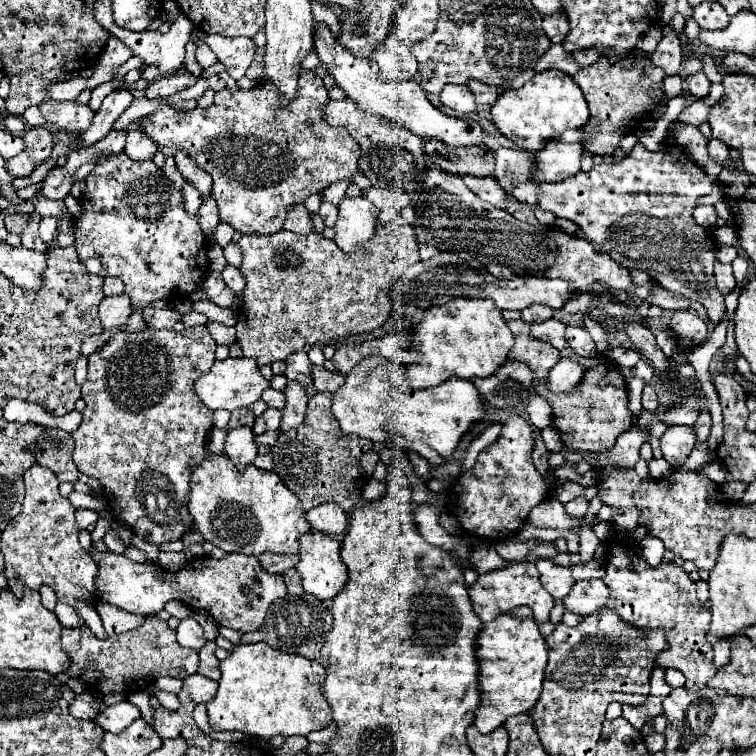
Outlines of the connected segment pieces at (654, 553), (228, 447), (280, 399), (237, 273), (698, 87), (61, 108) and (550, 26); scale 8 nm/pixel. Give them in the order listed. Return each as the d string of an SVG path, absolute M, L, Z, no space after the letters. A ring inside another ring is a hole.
M646 536L639 544L640 555L652 568L657 568L664 558L665 547L662 540Z
M239 426L229 430L225 438L225 454L243 472L257 458L257 442L253 430L249 426Z
M267 388L261 398L263 398L269 406L273 406L273 408L279 408L279 410L281 410L281 408L285 406L285 394L279 392L279 390L273 390L273 388Z
M227 264L227 266L223 268L223 280L225 280L225 284L227 284L233 292L241 292L241 290L245 288L245 280L243 280L243 276L241 276L241 270L235 268L235 266L231 266L231 264Z
M697 72L697 76L685 78L685 82L687 82L687 90L689 90L693 96L697 96L697 98L709 96L711 82L709 82L709 78L707 78L703 72Z
M51 98L41 102L39 110L45 116L47 124L51 124L57 130L67 130L71 134L85 132L95 114L93 110L89 110L89 106L79 106L75 102L57 102Z
M553 14L543 18L543 32L549 36L551 44L559 44L565 32L569 32L567 28L569 28L569 22L565 20L565 14Z

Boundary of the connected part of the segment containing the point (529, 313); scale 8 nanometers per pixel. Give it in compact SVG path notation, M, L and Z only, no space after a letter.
M533 306L533 308L525 308L521 310L521 320L523 322L529 322L529 324L539 324L539 322L545 322L553 316L553 310L551 308L545 308L545 306Z

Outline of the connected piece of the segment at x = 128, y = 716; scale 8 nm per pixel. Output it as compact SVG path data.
M121 700L113 706L107 706L97 718L95 722L105 730L105 732L113 732L119 734L123 732L131 722L135 722L137 718L141 718L139 708L135 704L131 704L129 700Z

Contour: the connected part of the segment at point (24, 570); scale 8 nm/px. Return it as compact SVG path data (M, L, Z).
M33 464L25 474L25 498L19 516L15 516L1 532L1 550L5 556L5 576L13 582L19 578L31 590L47 584L57 592L57 598L65 604L73 604L77 598L93 600L93 580L97 576L97 564L79 544L79 528L75 524L73 504L59 494L59 480L49 468Z

